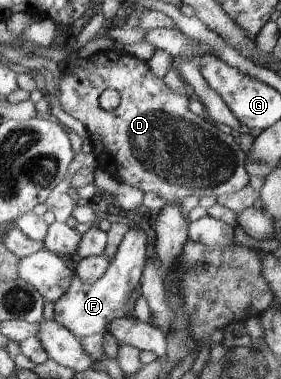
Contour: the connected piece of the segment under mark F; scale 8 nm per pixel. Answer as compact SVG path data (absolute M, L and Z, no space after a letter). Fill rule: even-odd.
M137 224L131 227L122 238L117 252L109 261L106 273L95 284L87 284L74 275L68 291L54 302L54 321L62 327L69 329L80 338L86 353L95 360L104 355L102 340L107 331L107 325L113 319L128 317L129 297L139 285L143 269L147 264L146 257L146 231Z

